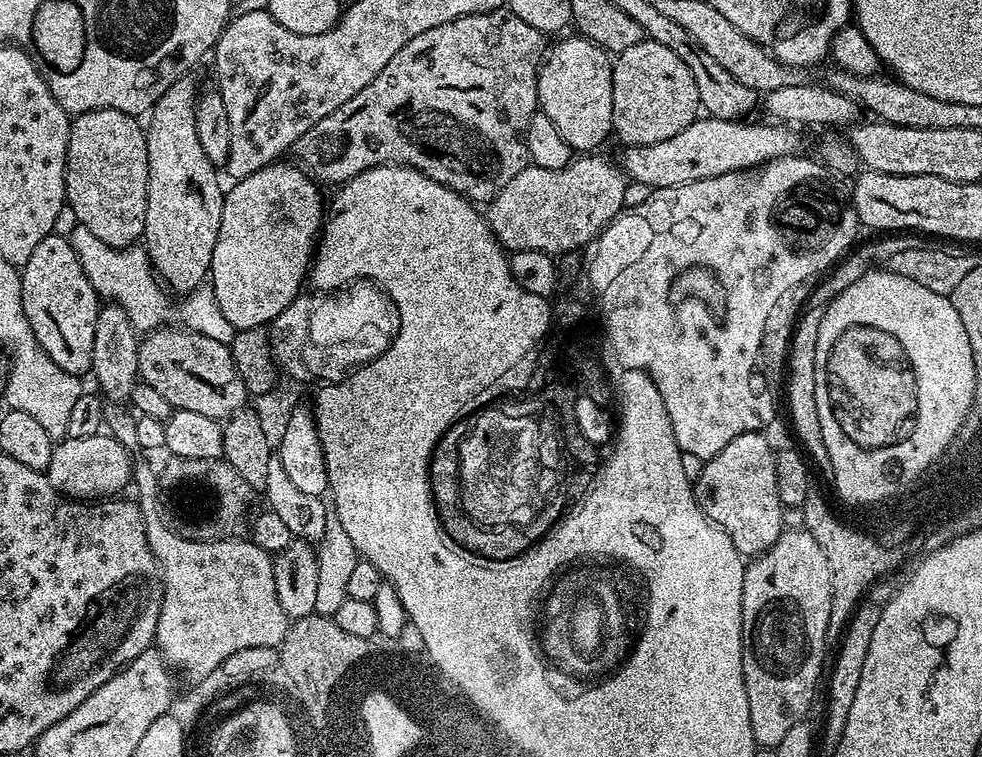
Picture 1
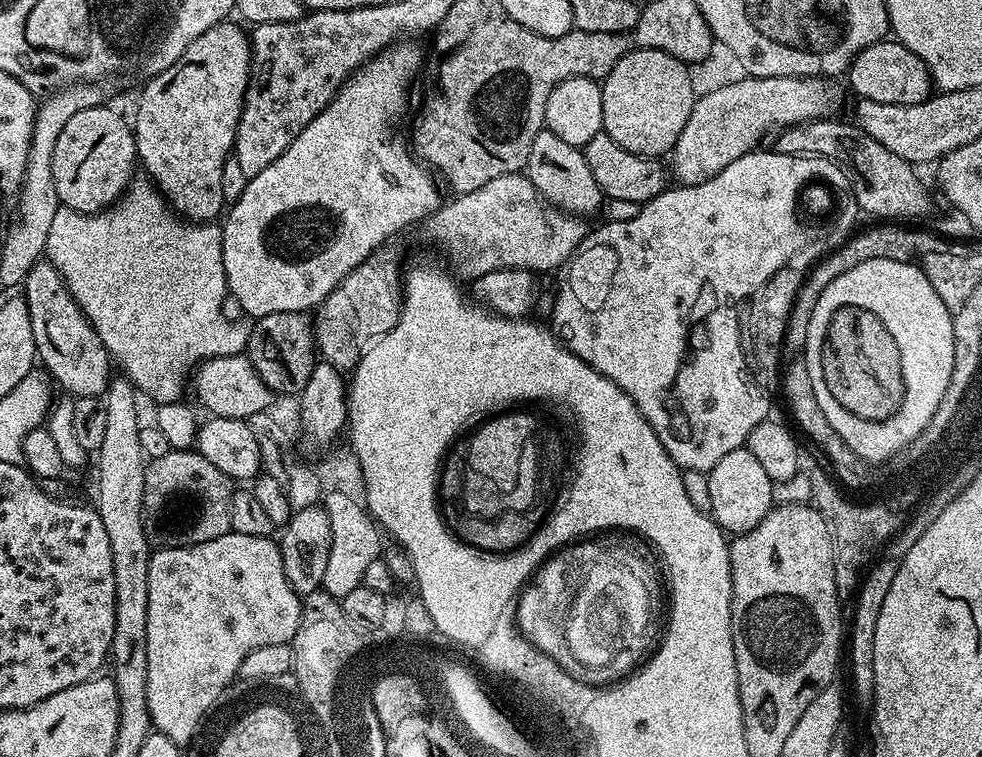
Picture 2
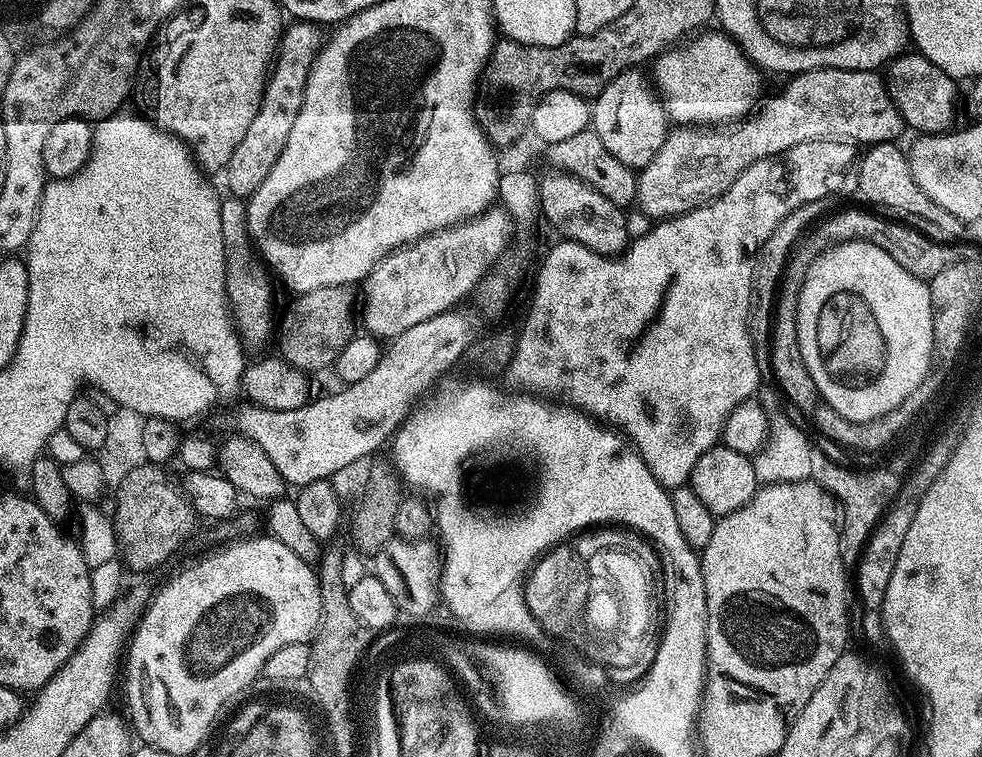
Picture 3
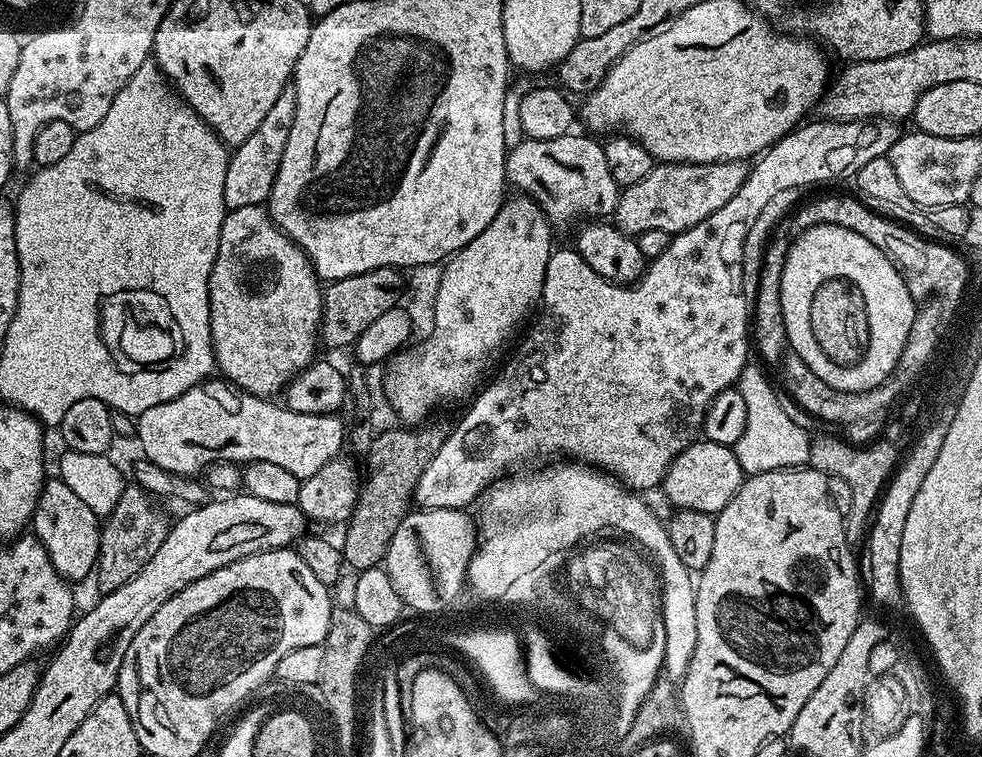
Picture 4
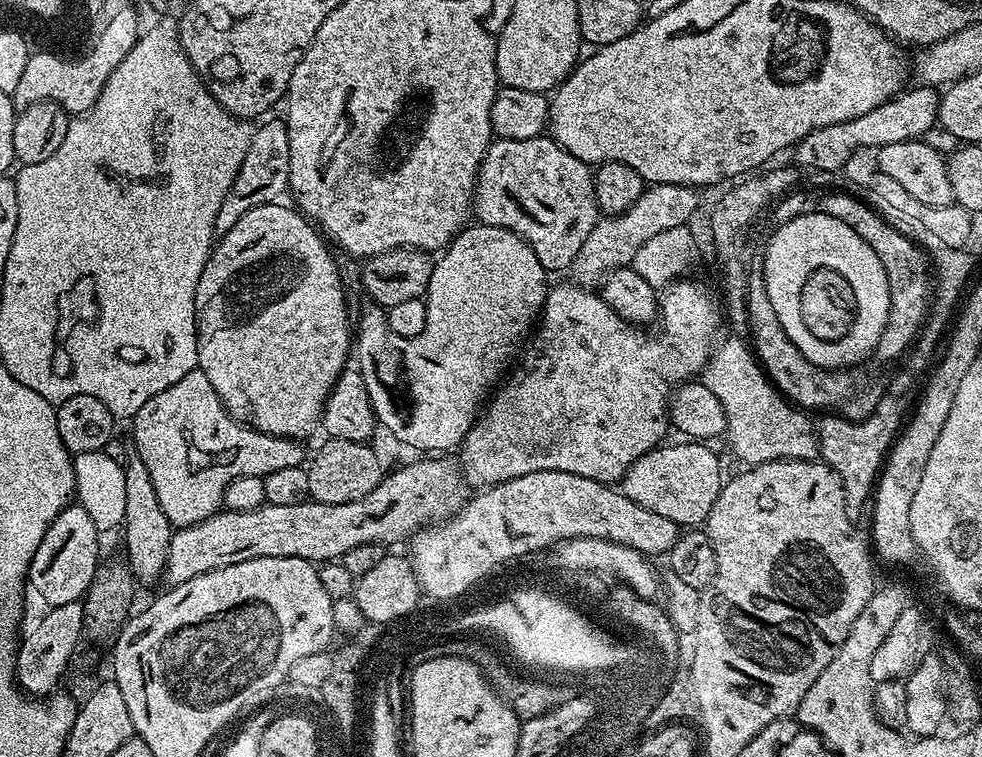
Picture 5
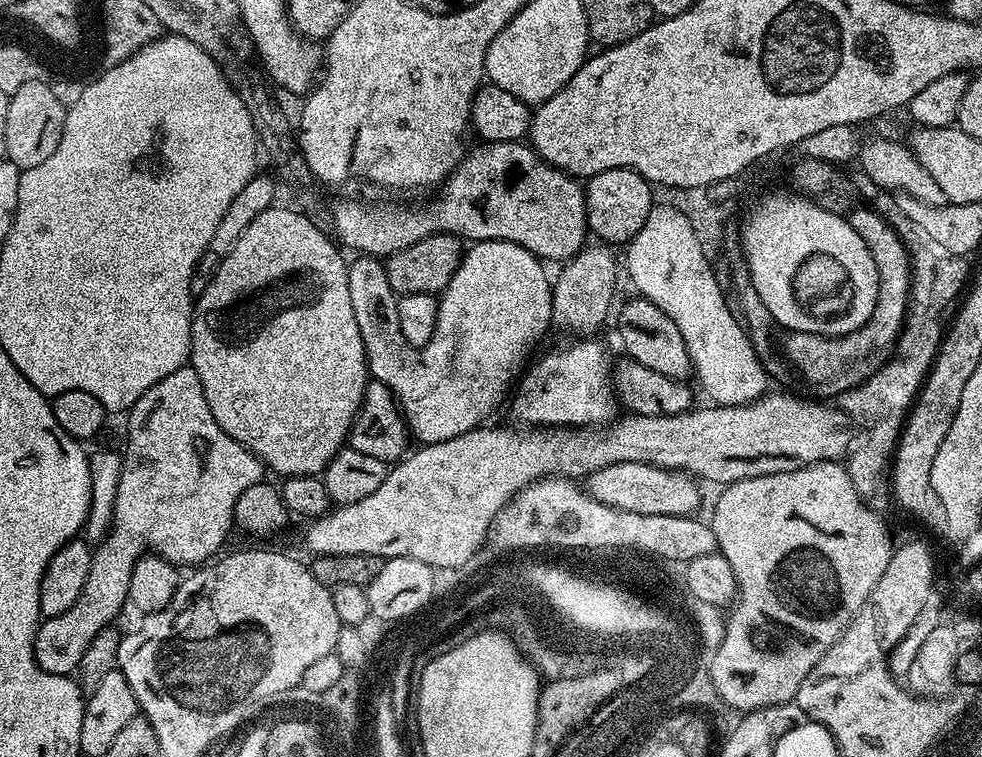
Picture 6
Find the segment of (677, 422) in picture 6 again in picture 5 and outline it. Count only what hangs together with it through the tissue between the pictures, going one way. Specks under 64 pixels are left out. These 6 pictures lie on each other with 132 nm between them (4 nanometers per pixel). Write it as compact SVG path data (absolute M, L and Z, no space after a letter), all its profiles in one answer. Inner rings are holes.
M420 458L387 473L366 498L345 504L305 502L298 506L265 503L254 510L221 510L189 528L178 528L169 542L163 579L175 586L215 568L225 568L254 558L302 558L332 562L363 544L396 546L399 539L448 519L465 503L465 477L455 459Z

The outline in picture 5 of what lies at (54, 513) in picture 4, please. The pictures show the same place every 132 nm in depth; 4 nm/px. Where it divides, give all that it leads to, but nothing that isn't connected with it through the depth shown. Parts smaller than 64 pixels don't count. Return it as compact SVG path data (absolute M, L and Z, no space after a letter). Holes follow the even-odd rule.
M79 502L69 503L54 518L46 530L32 564L28 568L27 583L45 600L45 605L57 608L66 602L80 600L96 579L96 569L102 563L100 557L100 540L102 534L90 522L90 514Z

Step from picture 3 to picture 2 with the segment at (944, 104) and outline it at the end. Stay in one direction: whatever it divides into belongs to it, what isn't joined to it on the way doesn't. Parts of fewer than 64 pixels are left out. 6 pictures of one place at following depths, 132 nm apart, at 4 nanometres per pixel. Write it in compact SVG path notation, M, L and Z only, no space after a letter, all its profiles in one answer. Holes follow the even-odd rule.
M885 38L866 46L852 59L852 65L846 73L848 84L862 100L873 100L883 104L914 106L933 95L932 75L928 73L926 62L918 58L909 48L895 38Z

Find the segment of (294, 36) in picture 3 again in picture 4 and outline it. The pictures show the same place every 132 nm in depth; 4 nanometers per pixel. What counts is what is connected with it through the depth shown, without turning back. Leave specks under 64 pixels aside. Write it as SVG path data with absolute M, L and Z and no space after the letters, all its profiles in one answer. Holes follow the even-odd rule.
M289 86L282 90L282 94L278 94L278 99L274 106L270 106L266 118L262 118L258 130L254 130L254 134L250 134L246 142L235 145L226 166L225 209L263 205L267 201L274 186L274 178L278 178L282 154L286 150L286 138L290 138L290 126L294 126L295 109L296 90Z

